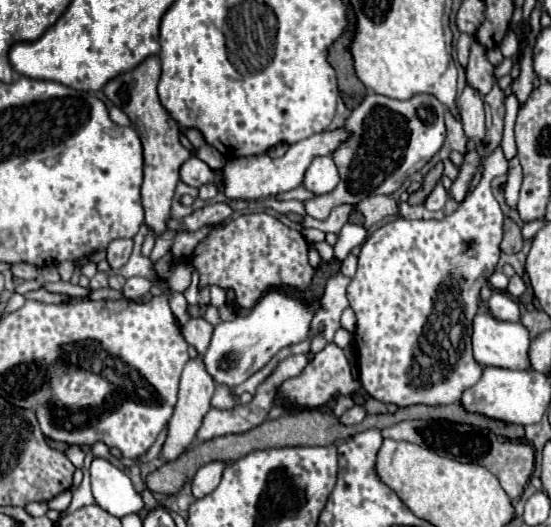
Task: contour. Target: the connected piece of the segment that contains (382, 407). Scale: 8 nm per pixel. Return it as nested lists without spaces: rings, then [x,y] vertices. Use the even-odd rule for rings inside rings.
[[[369,397],[369,399],[365,401],[365,409],[367,409],[367,413],[389,413],[389,411],[393,409],[393,405]]]

